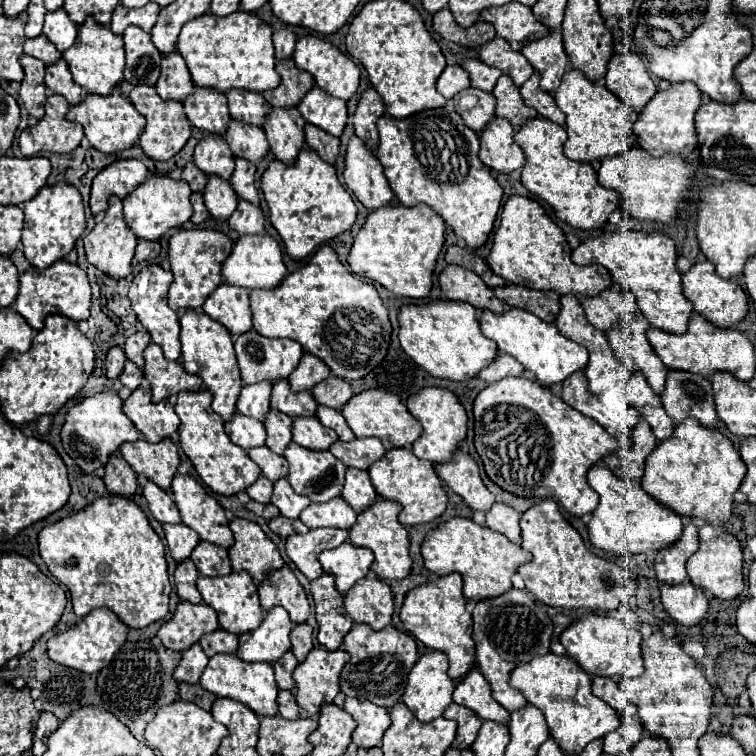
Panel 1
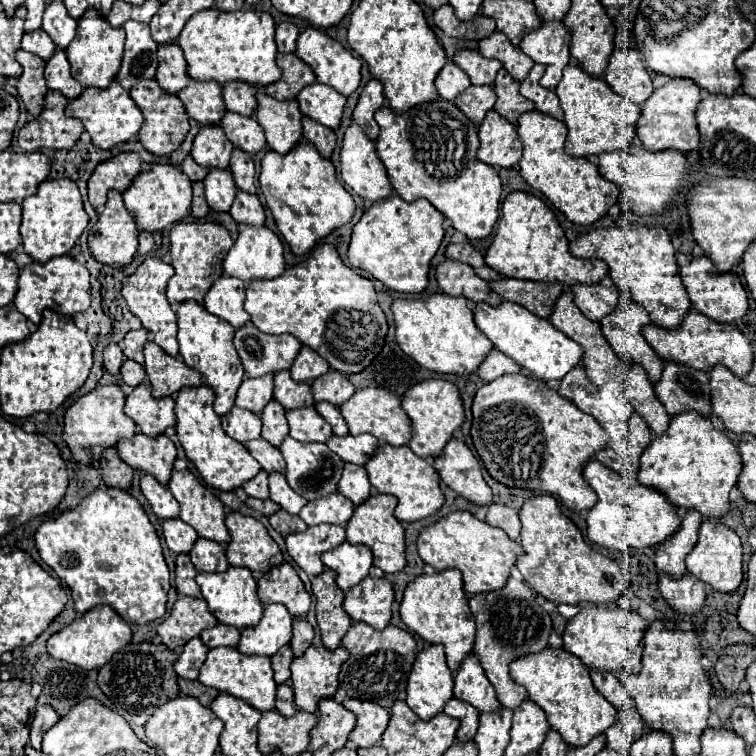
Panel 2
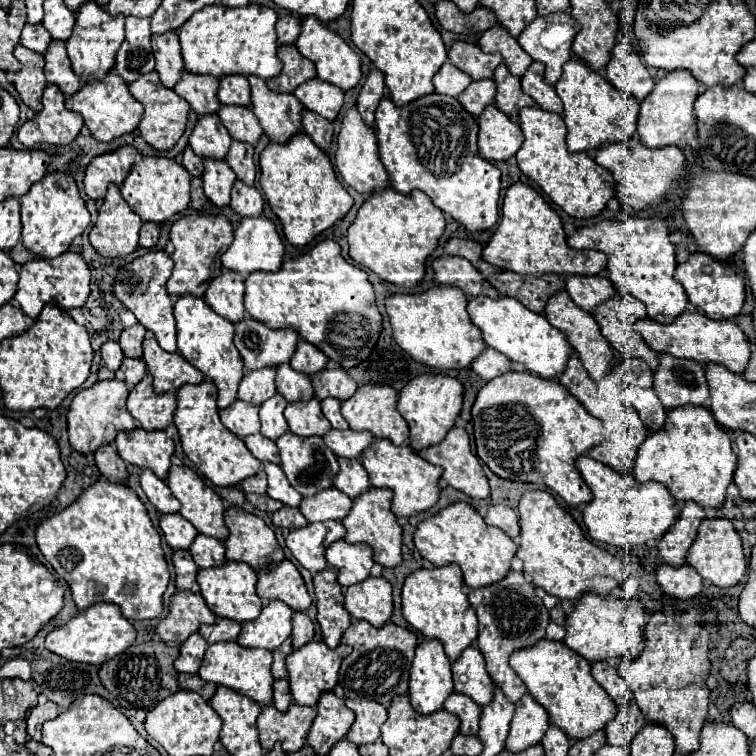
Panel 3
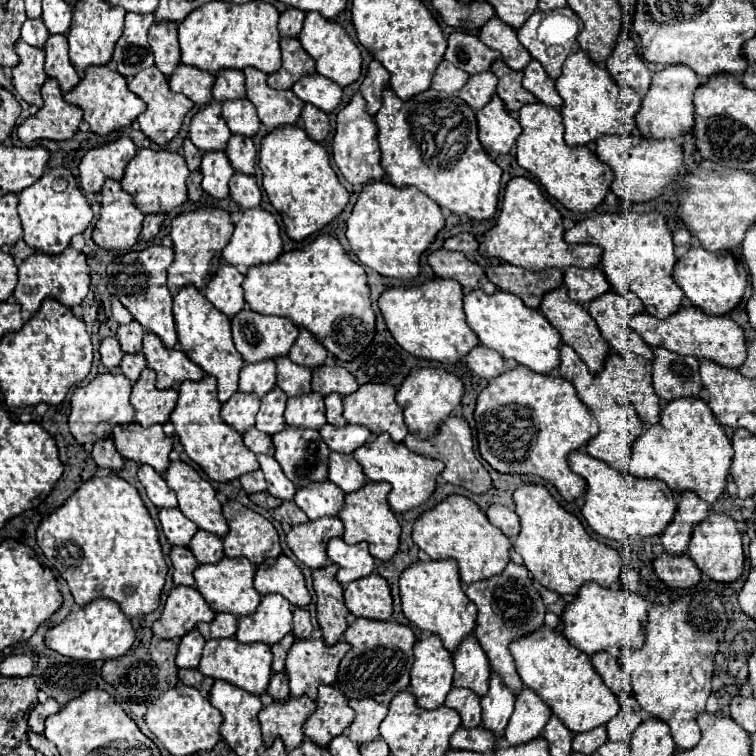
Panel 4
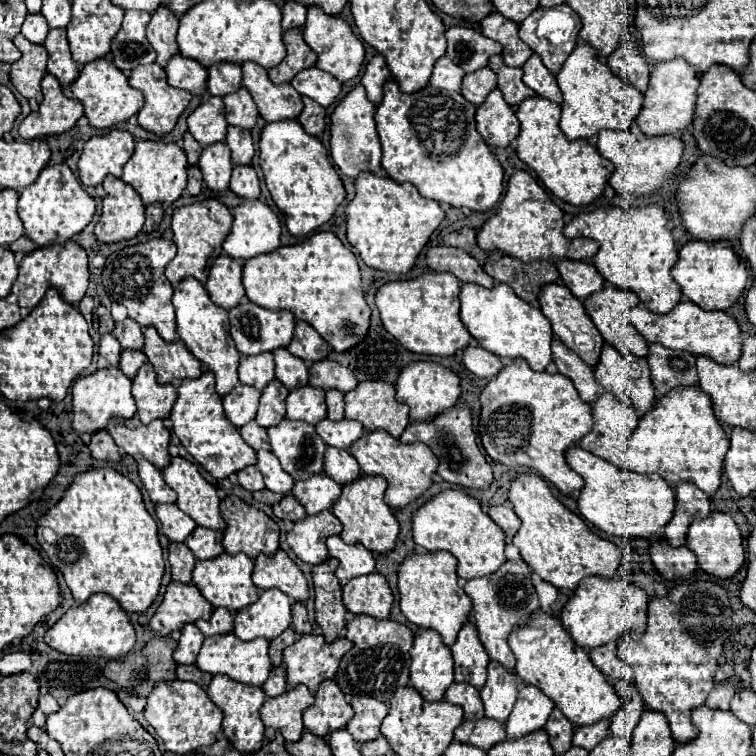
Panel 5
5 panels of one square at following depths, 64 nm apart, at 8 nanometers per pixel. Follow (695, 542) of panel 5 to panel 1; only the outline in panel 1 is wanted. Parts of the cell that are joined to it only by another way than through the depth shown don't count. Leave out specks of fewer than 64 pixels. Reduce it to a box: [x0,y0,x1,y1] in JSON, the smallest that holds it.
[686,524,744,600]

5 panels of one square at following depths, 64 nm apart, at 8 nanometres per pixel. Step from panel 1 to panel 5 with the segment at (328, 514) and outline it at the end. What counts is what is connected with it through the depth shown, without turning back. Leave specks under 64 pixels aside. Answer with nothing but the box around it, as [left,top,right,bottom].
[292,474,342,516]

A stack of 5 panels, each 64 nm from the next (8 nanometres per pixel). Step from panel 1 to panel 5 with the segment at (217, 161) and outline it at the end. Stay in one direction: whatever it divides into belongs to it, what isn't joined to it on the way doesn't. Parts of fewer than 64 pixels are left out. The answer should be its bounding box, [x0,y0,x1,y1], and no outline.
[188,96,228,146]

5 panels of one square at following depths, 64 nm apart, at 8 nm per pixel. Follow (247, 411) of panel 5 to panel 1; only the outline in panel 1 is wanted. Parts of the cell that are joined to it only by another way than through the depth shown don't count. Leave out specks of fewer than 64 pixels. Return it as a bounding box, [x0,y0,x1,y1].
[226,414,266,448]

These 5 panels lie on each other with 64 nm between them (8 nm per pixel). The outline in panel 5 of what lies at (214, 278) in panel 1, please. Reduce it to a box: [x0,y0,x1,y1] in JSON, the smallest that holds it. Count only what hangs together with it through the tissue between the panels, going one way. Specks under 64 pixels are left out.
[166,200,232,286]

